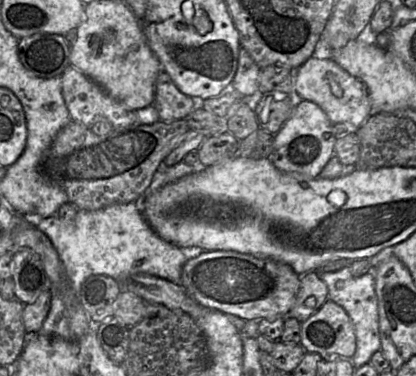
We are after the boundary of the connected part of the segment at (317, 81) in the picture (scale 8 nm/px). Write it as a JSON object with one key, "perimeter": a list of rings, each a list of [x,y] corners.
{"perimeter":[[[308,59],[295,74],[295,90],[303,100],[317,104],[333,124],[349,122],[360,127],[373,114],[364,83],[332,59]]]}

